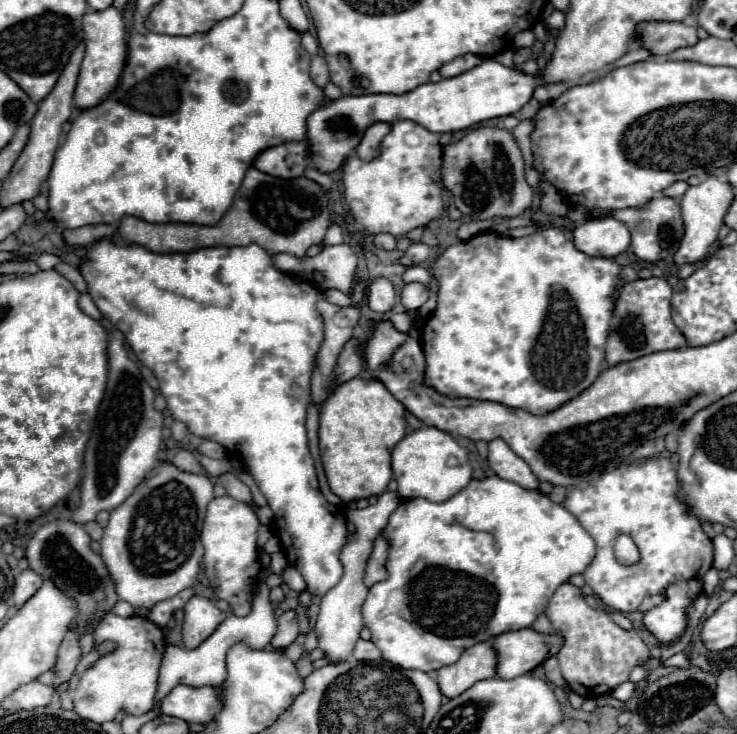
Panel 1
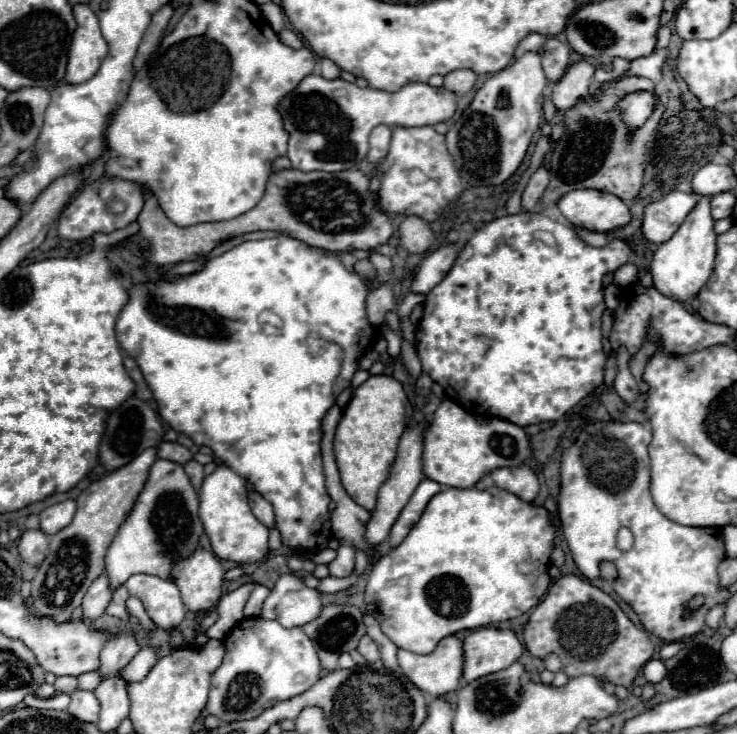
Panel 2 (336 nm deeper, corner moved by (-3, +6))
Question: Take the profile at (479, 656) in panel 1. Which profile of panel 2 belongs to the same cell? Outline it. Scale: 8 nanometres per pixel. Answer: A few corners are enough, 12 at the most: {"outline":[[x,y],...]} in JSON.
{"outline":[[463,641],[431,655],[399,649],[403,673],[431,697],[461,685]]}

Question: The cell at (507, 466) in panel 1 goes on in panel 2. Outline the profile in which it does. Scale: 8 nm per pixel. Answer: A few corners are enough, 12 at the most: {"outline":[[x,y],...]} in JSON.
{"outline":[[529,465],[499,467],[491,479],[499,489],[533,501],[539,479]]}

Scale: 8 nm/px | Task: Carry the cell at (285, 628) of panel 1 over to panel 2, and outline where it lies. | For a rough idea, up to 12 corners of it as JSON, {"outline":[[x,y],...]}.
{"outline":[[357,575],[343,579],[325,577],[321,579],[319,593],[337,593],[351,587]]}

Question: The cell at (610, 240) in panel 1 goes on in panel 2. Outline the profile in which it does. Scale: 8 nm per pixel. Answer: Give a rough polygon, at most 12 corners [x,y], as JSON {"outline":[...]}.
{"outline":[[595,189],[557,203],[577,227],[611,233],[631,221],[623,199]]}

